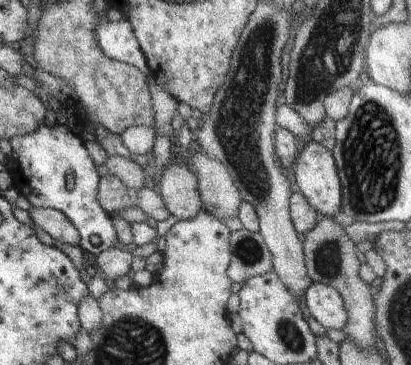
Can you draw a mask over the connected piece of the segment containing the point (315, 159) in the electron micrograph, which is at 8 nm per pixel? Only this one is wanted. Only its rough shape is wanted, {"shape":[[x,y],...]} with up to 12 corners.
{"shape":[[309,139],[293,168],[301,195],[319,215],[341,211],[332,151]]}

